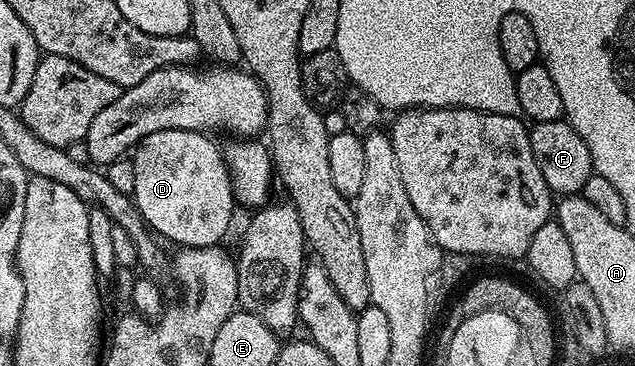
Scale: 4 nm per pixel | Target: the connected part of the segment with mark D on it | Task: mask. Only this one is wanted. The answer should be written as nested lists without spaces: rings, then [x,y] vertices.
[[[161,129],[149,133],[133,148],[132,160],[135,165],[135,189],[132,194],[134,206],[151,232],[183,247],[217,247],[223,241],[234,215],[236,200],[230,184],[230,171],[226,168],[224,151],[213,143],[209,134],[184,129]]]

